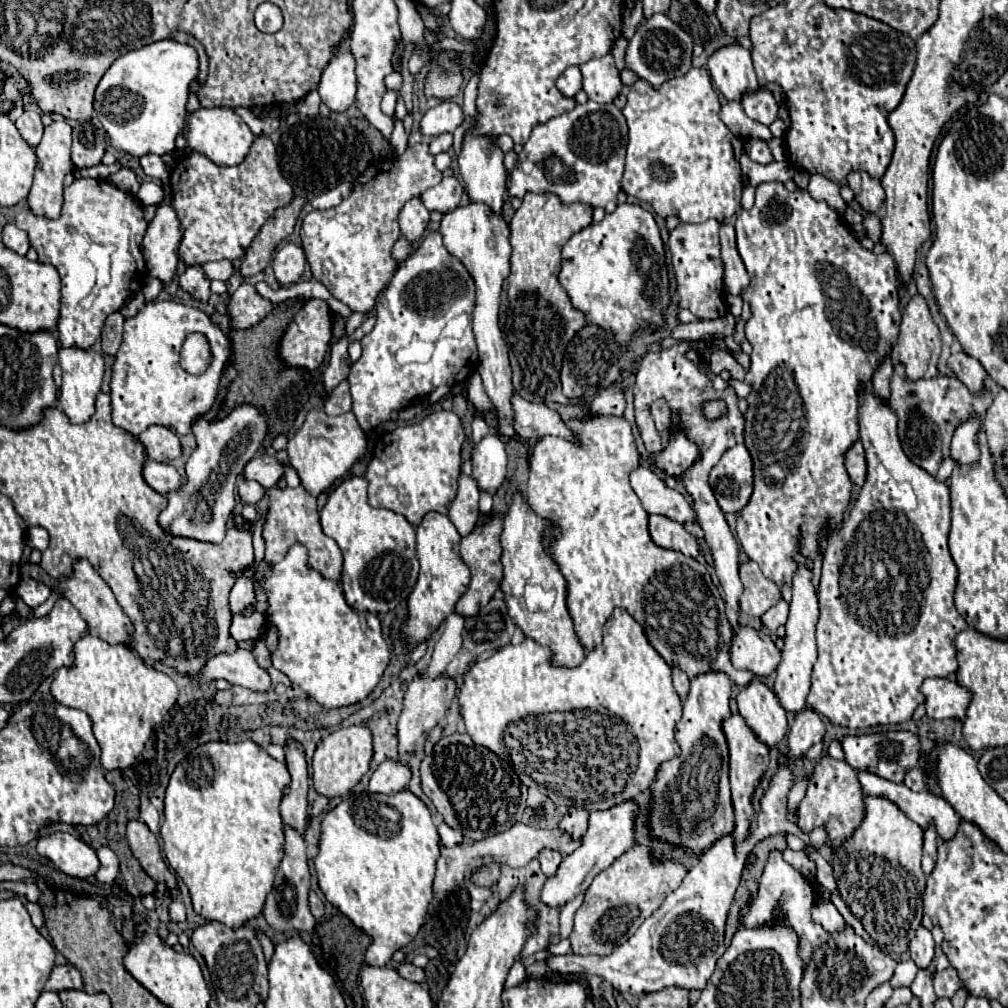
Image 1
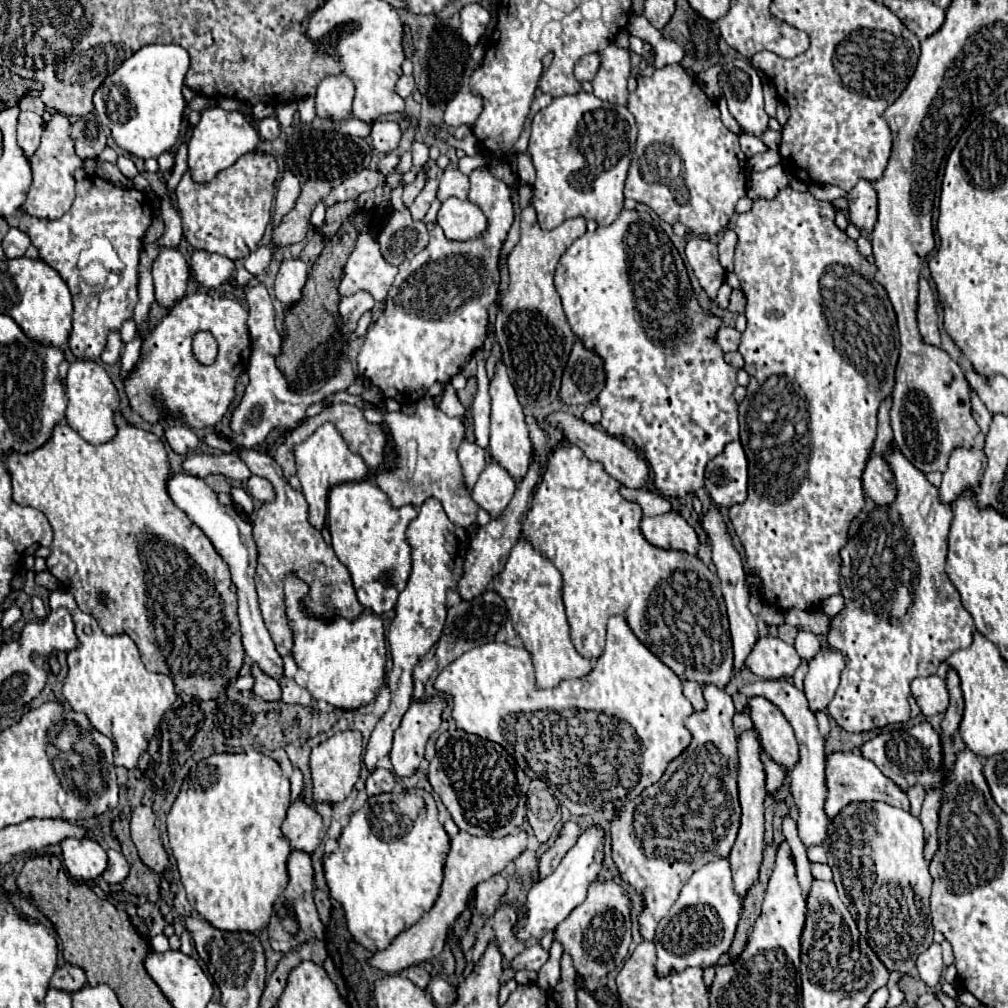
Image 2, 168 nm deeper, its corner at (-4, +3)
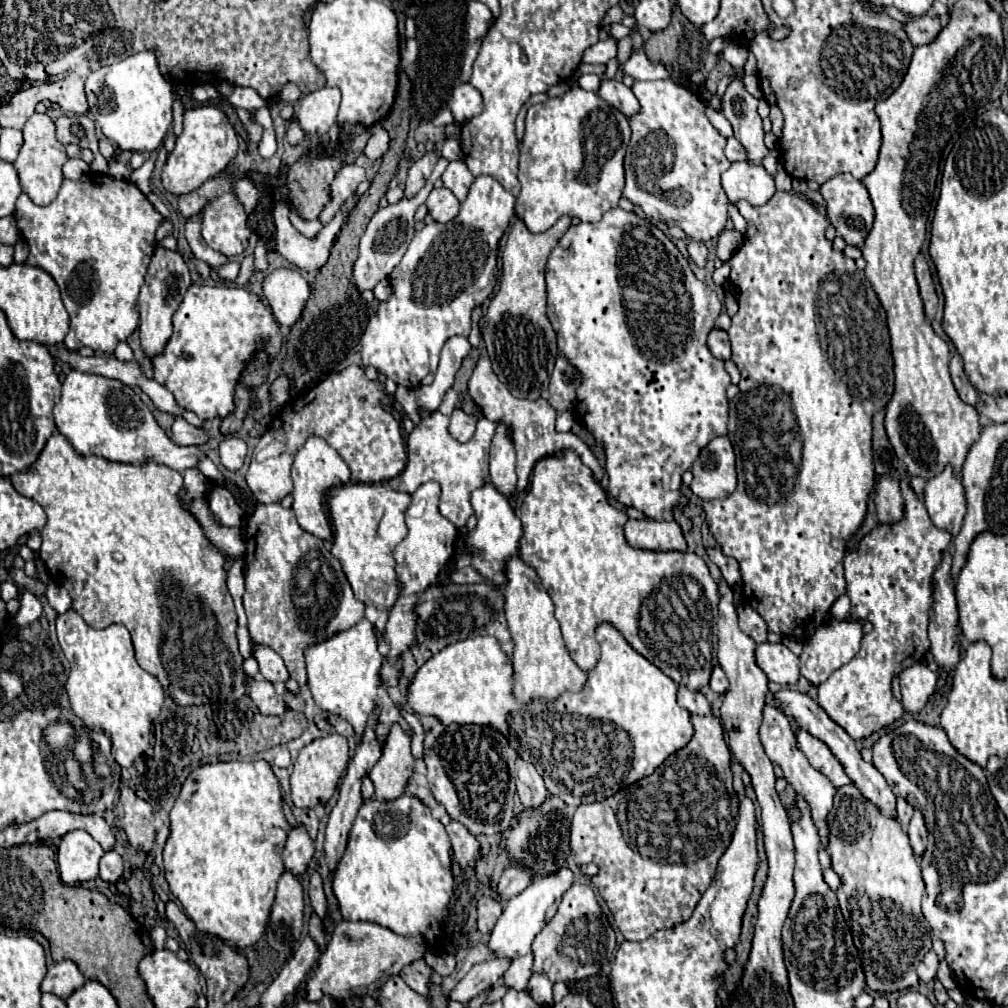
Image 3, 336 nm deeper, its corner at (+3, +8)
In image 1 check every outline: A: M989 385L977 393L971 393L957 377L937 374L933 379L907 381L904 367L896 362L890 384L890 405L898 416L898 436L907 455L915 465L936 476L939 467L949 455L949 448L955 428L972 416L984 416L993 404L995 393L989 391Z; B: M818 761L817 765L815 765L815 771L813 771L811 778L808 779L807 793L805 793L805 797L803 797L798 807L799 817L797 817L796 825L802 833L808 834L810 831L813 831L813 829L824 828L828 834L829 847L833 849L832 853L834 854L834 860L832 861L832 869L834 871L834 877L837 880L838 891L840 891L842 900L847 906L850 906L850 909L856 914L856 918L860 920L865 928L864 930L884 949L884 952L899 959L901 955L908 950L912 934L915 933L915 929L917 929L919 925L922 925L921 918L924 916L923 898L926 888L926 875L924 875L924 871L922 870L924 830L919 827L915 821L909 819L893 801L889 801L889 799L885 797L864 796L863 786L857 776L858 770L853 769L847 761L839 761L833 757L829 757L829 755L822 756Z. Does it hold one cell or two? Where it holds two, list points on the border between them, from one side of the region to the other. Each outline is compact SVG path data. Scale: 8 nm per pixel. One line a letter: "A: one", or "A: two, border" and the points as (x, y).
A: one
B: two, border (865, 796), (864, 817), (859, 826), (840, 847), (833, 850)

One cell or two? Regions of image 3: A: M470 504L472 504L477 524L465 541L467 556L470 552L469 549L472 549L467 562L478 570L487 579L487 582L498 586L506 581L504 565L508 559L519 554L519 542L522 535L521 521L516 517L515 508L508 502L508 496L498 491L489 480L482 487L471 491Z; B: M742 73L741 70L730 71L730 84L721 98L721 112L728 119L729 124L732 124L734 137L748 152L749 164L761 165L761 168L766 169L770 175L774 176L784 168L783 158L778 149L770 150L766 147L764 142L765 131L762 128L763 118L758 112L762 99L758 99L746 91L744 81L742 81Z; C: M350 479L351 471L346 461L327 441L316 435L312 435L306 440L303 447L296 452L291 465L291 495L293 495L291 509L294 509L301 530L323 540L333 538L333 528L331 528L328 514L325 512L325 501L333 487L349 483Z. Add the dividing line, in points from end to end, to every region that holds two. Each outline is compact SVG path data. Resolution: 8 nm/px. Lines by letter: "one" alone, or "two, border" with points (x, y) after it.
A: one
B: one
C: one

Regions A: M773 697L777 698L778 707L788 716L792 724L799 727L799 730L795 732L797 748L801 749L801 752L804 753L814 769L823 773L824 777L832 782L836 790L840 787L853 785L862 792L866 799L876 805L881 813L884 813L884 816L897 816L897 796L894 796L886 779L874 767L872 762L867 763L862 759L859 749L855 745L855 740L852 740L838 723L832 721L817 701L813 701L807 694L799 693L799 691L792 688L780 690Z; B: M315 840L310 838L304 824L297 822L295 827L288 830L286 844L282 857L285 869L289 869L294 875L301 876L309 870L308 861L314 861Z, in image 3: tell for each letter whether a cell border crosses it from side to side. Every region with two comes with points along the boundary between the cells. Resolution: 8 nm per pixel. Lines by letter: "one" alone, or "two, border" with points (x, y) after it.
A: two, border (799, 730), (803, 729), (821, 740), (843, 767), (847, 777), (853, 784)
B: one

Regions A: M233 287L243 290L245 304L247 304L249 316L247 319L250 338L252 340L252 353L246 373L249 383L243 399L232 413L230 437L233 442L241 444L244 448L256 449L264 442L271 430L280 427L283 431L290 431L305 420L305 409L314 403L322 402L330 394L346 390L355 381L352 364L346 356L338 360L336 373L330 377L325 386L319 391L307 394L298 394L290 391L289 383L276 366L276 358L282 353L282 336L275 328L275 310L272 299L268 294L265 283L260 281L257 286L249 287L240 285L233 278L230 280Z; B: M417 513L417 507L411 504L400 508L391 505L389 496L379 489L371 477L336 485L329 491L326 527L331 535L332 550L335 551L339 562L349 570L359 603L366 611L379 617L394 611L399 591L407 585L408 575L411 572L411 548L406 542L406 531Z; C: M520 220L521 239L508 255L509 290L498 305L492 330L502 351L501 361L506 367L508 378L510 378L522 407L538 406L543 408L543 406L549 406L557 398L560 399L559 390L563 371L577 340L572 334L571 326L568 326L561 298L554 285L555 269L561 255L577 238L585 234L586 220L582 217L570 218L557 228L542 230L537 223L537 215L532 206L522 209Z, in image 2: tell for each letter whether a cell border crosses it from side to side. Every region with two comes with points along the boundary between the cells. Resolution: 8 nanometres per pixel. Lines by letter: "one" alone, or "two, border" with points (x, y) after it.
A: one
B: one
C: one

